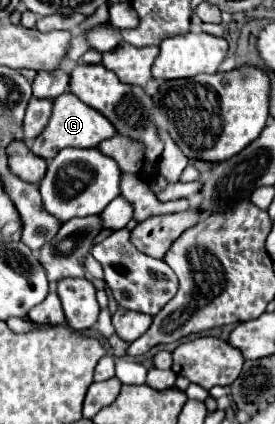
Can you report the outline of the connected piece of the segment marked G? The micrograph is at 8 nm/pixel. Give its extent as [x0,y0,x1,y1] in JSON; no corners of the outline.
[30,92,116,162]

